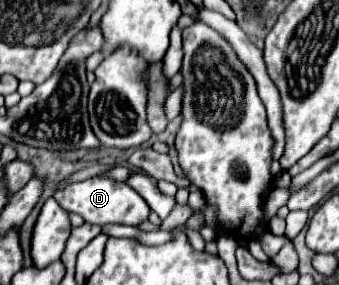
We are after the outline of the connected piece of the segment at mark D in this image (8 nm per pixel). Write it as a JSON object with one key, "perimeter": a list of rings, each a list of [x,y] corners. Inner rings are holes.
{"perimeter":[[[88,178],[76,184],[68,184],[64,190],[58,190],[54,194],[54,200],[68,212],[76,212],[80,214],[86,222],[90,224],[128,224],[128,226],[136,226],[140,222],[144,222],[148,218],[148,204],[144,202],[144,198],[140,198],[140,194],[136,190],[132,190],[130,186],[126,186],[126,182],[116,182],[112,178]]]}

